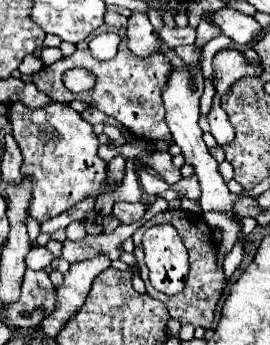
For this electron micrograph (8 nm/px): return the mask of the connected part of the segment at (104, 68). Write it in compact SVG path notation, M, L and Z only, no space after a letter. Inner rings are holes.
M103 23L92 35L88 36L84 42L78 44L76 52L68 58L62 58L58 60L56 64L50 64L50 66L44 66L38 74L32 74L32 82L36 84L38 80L38 90L44 92L46 96L50 96L52 100L56 102L72 102L72 100L82 100L94 108L98 108L100 112L116 118L122 126L126 126L130 132L134 132L138 138L144 138L144 140L150 140L150 142L156 142L156 140L162 140L162 142L170 142L172 136L170 136L170 128L164 120L164 108L162 108L162 98L160 98L160 90L162 90L162 84L166 84L166 76L170 74L170 60L164 56L164 54L154 54L154 56L148 56L148 58L136 58L128 46L126 46L126 34L124 30L119 30L115 27L111 27ZM104 32L118 33L122 42L118 46L118 54L108 60L108 62L100 62L96 60L92 54L90 54L90 40L96 35ZM72 66L82 66L86 70L90 70L94 76L96 76L96 86L88 92L80 92L80 94L74 94L70 92L64 82L62 82L62 74L72 68Z

